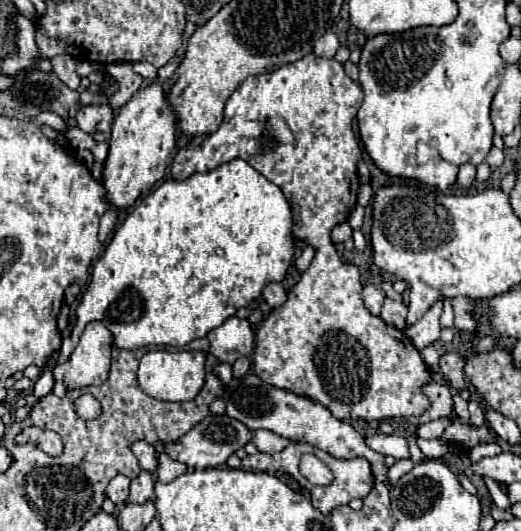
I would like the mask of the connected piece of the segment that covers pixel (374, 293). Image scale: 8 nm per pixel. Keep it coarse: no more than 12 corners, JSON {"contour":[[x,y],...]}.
{"contour":[[372,284],[363,287],[366,309],[380,315],[384,291]]}

